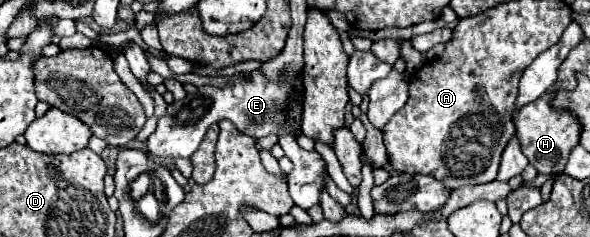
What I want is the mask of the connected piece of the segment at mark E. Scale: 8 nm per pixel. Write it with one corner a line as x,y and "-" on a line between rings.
258,71
252,73
252,79
236,79
224,87
200,87
196,93
188,93
182,101
174,101
168,105
166,113
158,119
156,131
146,141
146,151
150,157
160,161
174,161
178,157
190,157
202,143
210,125
230,119
238,131
260,139
270,133
280,135
280,127
288,133
294,133
292,125
284,117
284,105
288,101
288,89
278,87

